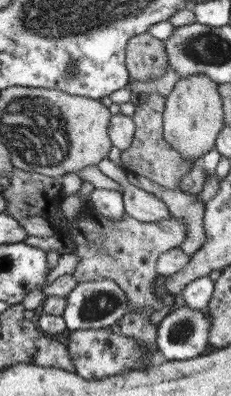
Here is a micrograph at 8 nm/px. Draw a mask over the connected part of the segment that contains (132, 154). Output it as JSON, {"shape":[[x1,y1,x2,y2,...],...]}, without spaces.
{"shape":[[158,93,148,94,148,99,144,103,135,106,135,113,131,117,135,123,134,137,129,148,121,153,121,161,127,172,141,175,154,183,178,190,181,179,194,165,192,162,183,160,181,153,163,138,164,109,165,97,161,97]]}

